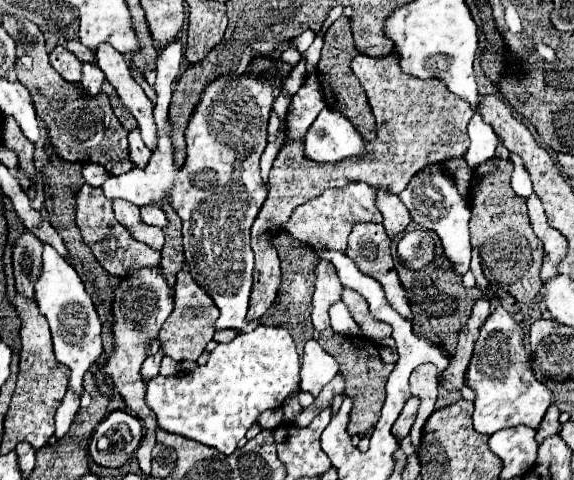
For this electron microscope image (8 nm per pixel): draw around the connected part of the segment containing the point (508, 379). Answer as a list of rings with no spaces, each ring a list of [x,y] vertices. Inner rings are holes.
[[[499,306],[487,316],[483,328],[479,328],[479,338],[475,342],[473,356],[465,372],[465,384],[475,390],[473,428],[479,434],[487,436],[519,424],[537,428],[549,404],[553,402],[551,390],[541,384],[529,370],[521,326],[511,318],[505,308]]]

